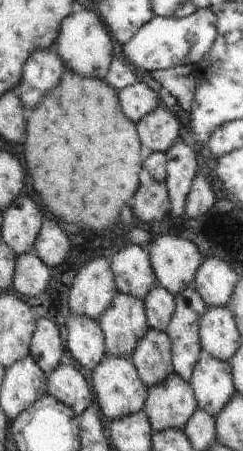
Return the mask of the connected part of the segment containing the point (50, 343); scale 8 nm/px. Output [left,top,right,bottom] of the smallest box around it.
[29,320,64,377]

